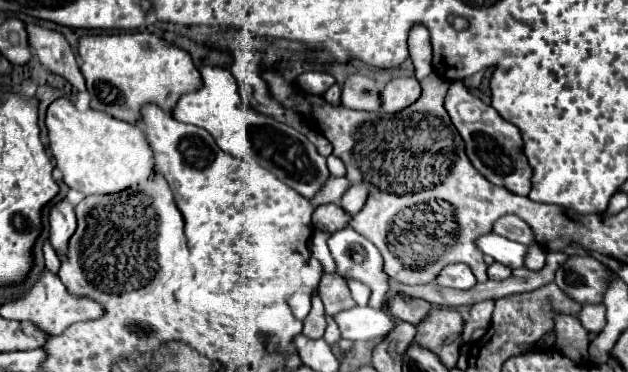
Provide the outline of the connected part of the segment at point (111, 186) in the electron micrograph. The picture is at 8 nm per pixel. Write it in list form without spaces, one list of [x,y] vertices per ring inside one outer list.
[[[60,98],[48,106],[46,128],[50,150],[64,182],[86,196],[128,190],[132,184],[140,184],[156,172],[152,148],[148,146],[144,132],[134,124],[120,122],[98,110],[80,112],[68,98]]]

